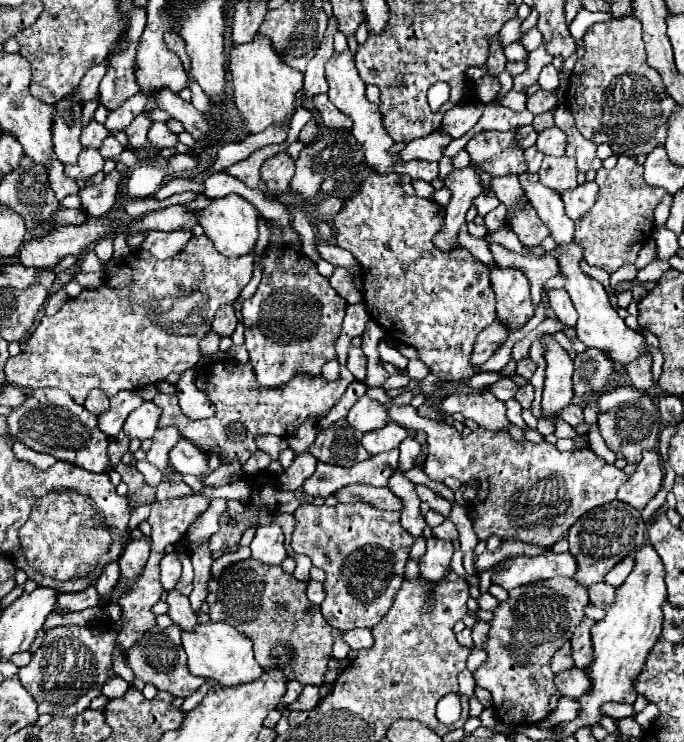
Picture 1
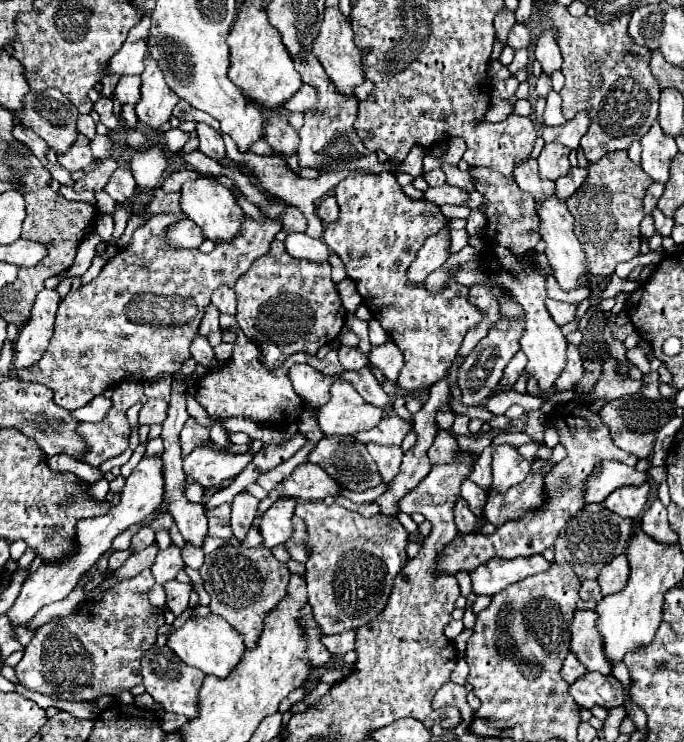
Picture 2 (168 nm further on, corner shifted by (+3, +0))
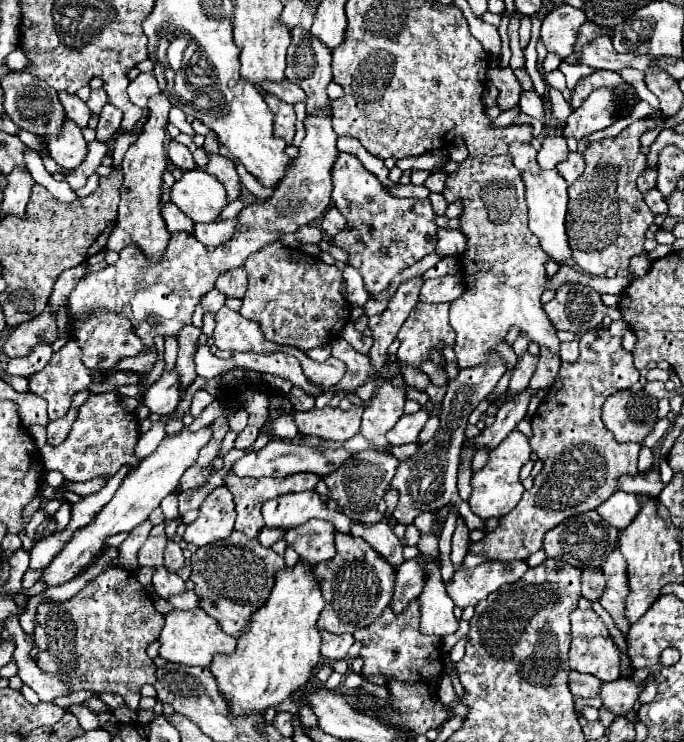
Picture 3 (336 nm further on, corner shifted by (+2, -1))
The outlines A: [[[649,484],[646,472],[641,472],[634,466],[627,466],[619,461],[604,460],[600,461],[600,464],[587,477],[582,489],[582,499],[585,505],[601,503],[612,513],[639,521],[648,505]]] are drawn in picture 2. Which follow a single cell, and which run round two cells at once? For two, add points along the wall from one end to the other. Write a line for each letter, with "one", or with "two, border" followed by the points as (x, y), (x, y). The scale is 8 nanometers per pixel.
A: two, border (648, 481), (637, 485), (625, 484), (622, 487), (618, 487), (603, 503)

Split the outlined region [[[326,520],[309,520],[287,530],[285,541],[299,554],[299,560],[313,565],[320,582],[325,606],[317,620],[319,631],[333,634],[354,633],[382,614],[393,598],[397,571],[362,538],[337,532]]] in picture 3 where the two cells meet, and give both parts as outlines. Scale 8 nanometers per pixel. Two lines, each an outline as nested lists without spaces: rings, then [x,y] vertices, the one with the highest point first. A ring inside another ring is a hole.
[[[309,520],[287,530],[285,541],[299,554],[299,560],[311,565],[334,558],[336,551],[334,524],[326,520]]]
[[[336,532],[335,545],[337,553],[334,558],[313,565],[325,600],[317,628],[333,634],[354,633],[371,624],[389,607],[397,571],[362,538]]]

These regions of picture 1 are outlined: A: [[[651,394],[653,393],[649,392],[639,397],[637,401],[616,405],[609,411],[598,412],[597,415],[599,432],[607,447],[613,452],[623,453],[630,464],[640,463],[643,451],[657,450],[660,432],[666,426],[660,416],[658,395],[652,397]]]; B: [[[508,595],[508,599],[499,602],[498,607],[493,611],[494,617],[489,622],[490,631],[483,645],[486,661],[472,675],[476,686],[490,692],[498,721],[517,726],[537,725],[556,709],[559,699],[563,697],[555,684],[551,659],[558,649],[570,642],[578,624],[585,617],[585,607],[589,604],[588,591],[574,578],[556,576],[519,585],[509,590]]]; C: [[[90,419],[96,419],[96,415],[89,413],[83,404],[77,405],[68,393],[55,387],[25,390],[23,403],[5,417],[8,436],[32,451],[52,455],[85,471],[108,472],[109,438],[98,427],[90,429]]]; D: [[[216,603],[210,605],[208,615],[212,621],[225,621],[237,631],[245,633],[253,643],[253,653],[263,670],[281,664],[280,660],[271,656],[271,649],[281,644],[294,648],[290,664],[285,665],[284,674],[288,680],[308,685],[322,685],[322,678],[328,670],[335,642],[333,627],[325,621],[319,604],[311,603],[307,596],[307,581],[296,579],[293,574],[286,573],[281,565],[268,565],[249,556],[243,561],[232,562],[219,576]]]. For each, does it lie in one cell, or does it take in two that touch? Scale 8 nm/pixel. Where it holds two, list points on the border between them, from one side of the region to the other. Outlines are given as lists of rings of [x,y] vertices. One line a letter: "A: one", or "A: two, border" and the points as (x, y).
A: one
B: one
C: one
D: one

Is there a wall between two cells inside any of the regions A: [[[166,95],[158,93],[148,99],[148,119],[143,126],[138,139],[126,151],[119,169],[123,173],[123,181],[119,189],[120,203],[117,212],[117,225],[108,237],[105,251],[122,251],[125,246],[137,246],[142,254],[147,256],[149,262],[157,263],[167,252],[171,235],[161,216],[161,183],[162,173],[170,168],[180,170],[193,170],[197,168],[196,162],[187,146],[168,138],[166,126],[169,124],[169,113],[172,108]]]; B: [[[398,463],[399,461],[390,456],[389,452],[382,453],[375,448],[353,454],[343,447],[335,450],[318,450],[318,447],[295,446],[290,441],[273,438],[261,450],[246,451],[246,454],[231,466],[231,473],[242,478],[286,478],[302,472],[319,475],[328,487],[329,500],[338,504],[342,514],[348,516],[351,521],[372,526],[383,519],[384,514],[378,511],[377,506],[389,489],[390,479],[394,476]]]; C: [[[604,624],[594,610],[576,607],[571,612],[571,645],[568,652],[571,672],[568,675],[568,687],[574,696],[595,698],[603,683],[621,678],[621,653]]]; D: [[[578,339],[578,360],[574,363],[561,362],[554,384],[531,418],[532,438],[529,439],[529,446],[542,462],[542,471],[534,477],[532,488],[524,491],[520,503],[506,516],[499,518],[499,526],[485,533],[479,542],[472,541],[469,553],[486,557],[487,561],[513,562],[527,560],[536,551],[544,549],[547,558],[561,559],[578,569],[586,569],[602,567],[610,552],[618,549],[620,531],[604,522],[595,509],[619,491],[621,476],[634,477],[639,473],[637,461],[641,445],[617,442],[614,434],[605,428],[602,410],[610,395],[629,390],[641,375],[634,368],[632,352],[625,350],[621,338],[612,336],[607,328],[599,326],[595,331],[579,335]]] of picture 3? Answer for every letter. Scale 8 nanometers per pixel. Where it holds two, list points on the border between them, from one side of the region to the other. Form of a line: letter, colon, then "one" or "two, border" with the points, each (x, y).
A: two, border (168, 138), (165, 141), (165, 146), (166, 159), (170, 165)
B: two, border (353, 456), (327, 474), (323, 479)
C: two, border (571, 670), (591, 673), (603, 682)
D: two, border (594, 509), (575, 513), (560, 521), (544, 535), (542, 539), (543, 548)

